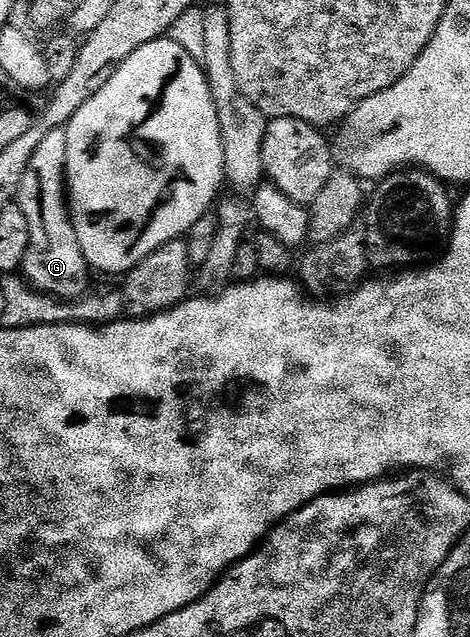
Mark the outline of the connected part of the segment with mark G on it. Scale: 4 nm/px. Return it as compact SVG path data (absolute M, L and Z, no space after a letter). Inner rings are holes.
M55 129L38 143L30 167L20 184L18 204L26 211L26 223L30 223L30 247L22 266L22 276L33 289L61 301L75 301L89 292L90 266L82 247L78 247L78 235L74 231L72 215L66 196L66 139L68 129Z

